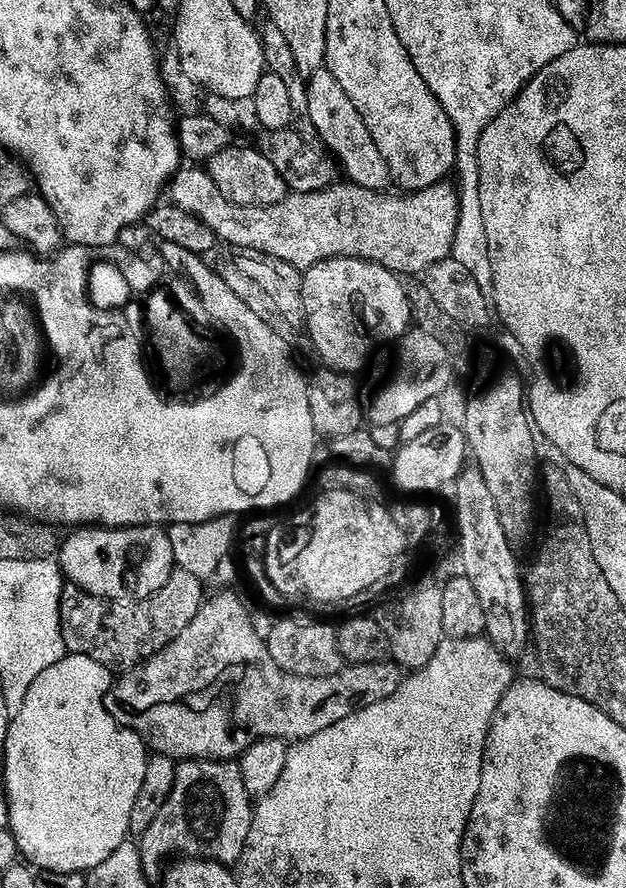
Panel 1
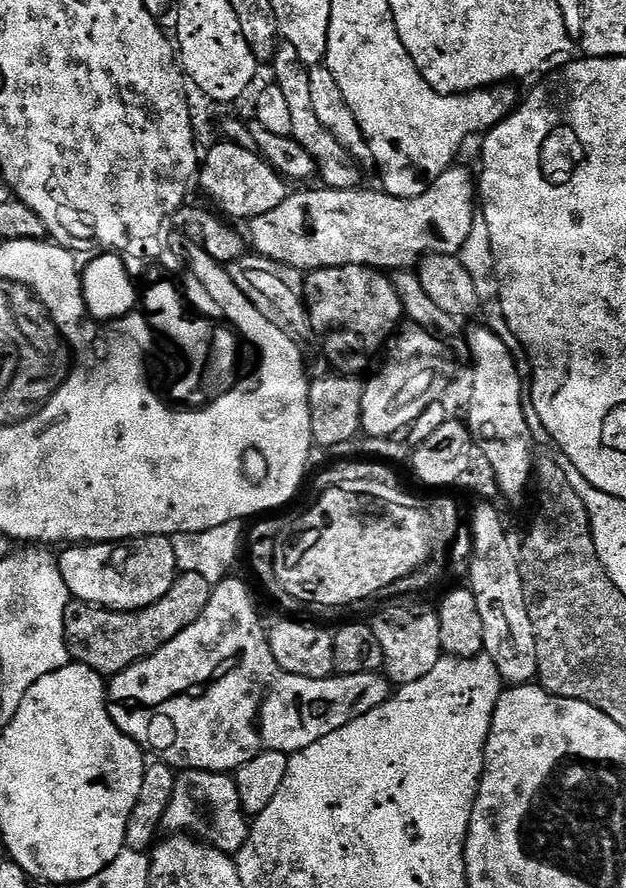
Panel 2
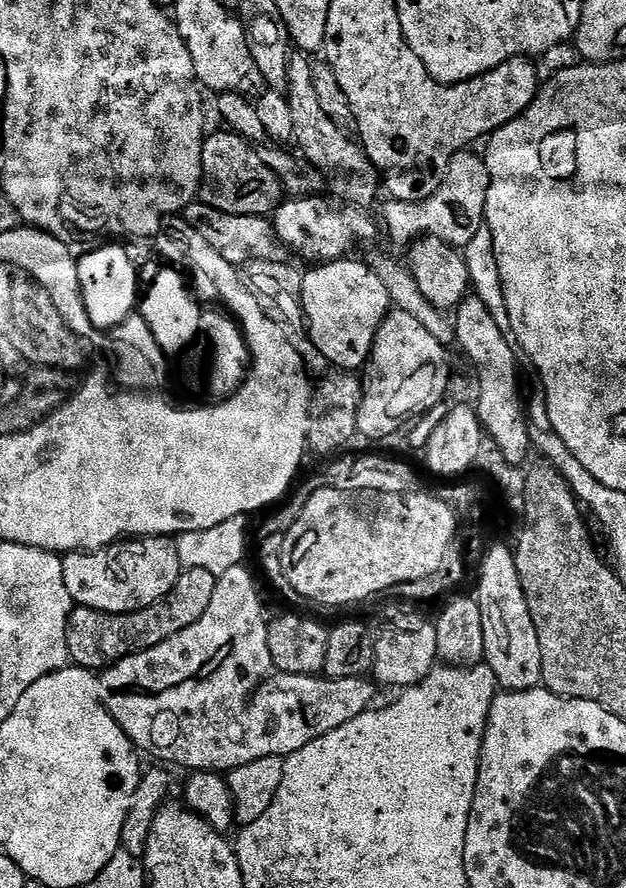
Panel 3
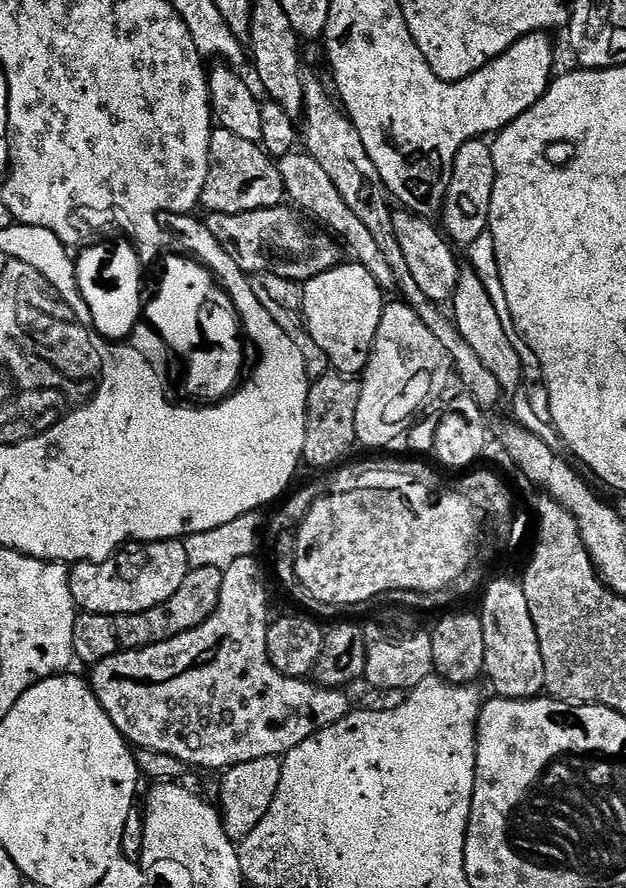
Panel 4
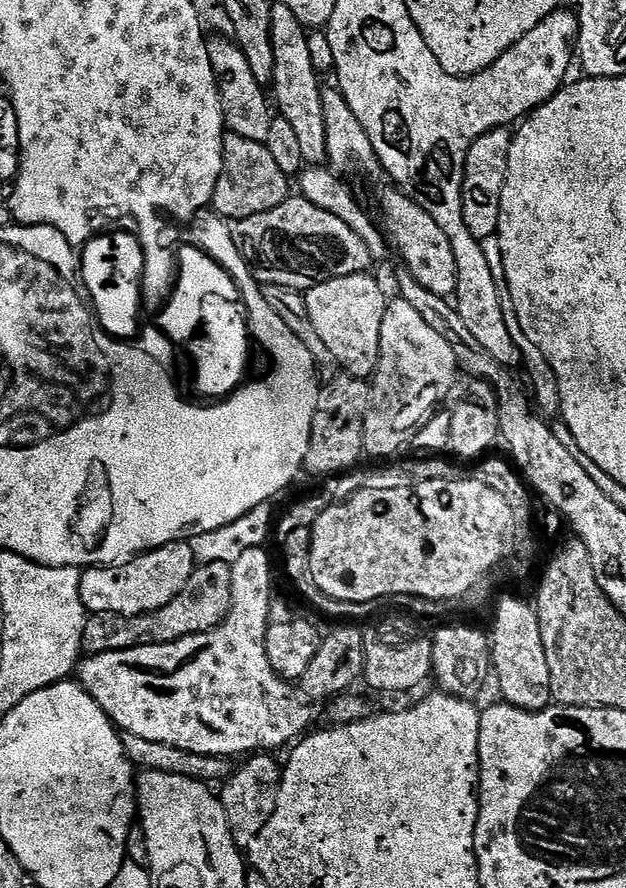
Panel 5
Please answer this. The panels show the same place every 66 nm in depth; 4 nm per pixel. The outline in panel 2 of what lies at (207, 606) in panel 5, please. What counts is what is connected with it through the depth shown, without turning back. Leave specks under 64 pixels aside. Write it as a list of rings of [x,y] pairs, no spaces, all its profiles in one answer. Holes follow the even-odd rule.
[[[180,572],[174,586],[158,602],[133,612],[114,612],[73,599],[64,615],[68,655],[75,663],[90,666],[105,678],[117,676],[139,660],[153,656],[166,642],[182,634],[186,626],[198,622],[206,602],[210,602],[213,587],[201,574]]]

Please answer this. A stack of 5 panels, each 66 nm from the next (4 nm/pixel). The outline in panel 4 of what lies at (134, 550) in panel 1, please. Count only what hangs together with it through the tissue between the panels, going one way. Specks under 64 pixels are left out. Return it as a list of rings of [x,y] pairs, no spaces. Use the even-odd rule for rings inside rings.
[[[183,539],[156,540],[133,548],[133,552],[121,550],[109,560],[71,565],[68,581],[77,609],[94,614],[138,614],[166,602],[186,582],[190,567]]]

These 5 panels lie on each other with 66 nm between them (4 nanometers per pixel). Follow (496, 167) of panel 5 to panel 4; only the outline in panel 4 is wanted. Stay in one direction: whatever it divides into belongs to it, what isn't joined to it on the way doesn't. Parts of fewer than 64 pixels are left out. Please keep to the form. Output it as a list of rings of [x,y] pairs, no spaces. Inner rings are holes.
[[[483,139],[466,142],[466,146],[462,146],[462,150],[458,150],[458,158],[454,162],[454,174],[442,209],[443,215],[448,215],[447,235],[457,245],[460,243],[463,246],[469,246],[483,232],[488,231],[490,198],[494,194],[495,181],[496,171],[492,165],[491,143],[485,142]]]

